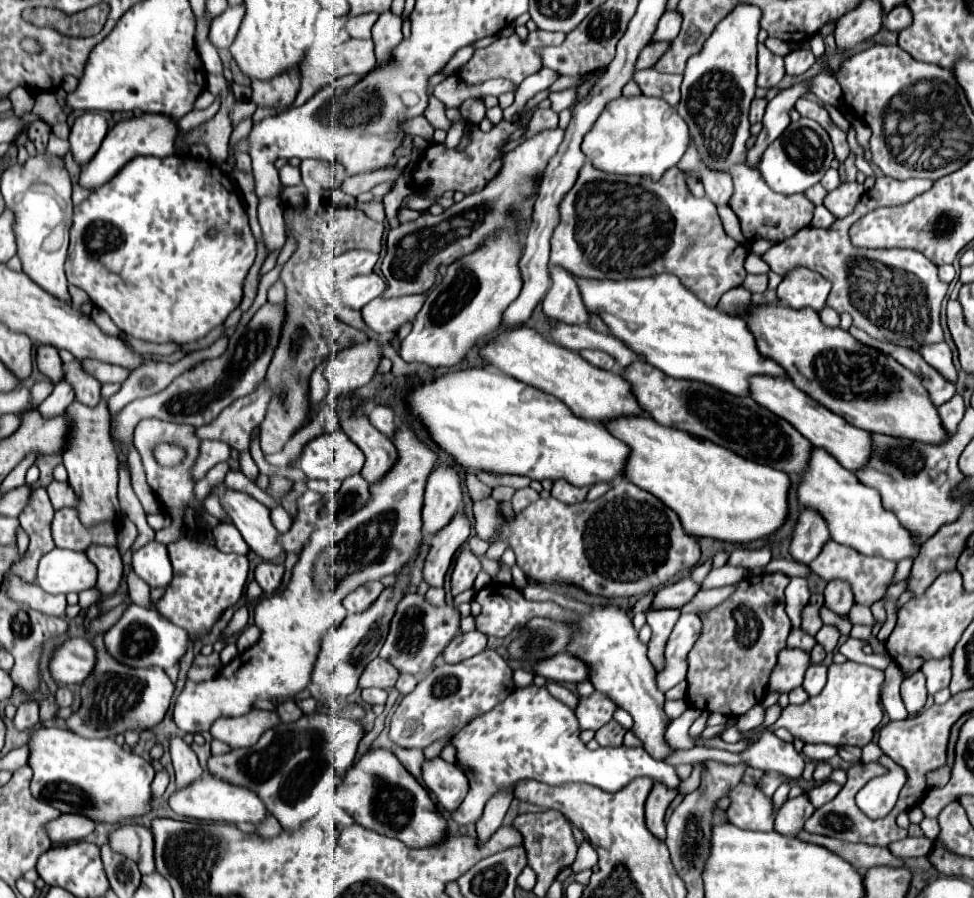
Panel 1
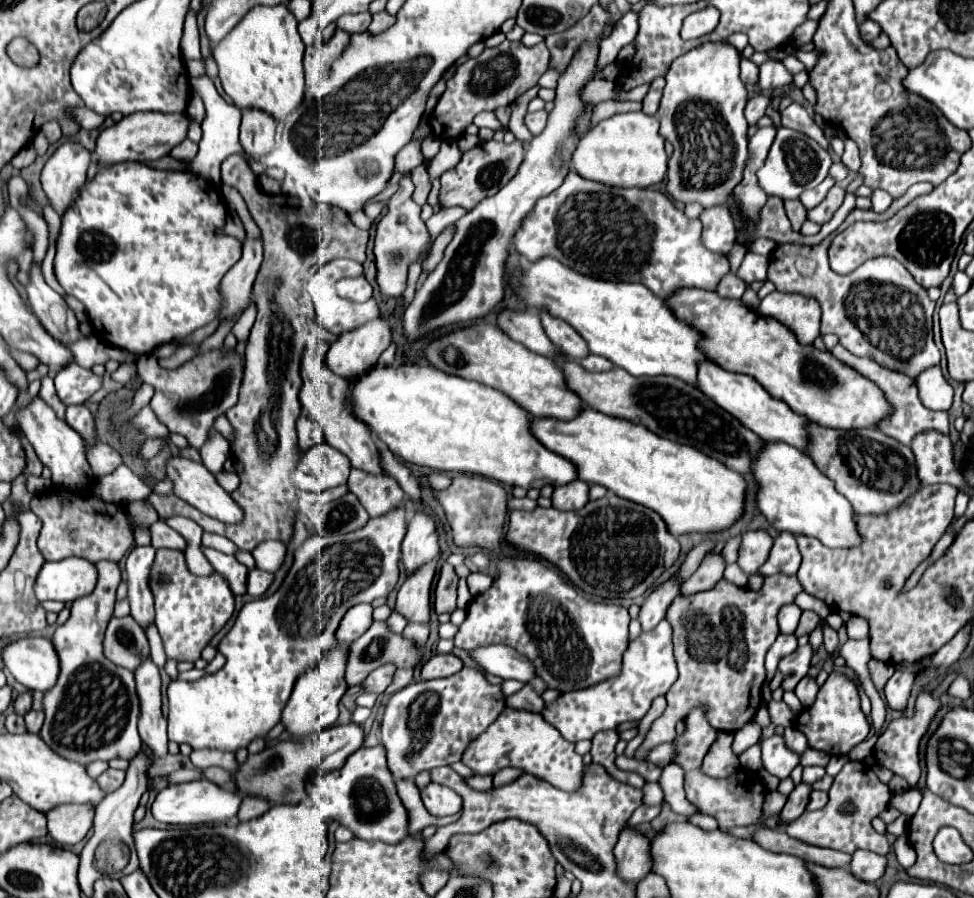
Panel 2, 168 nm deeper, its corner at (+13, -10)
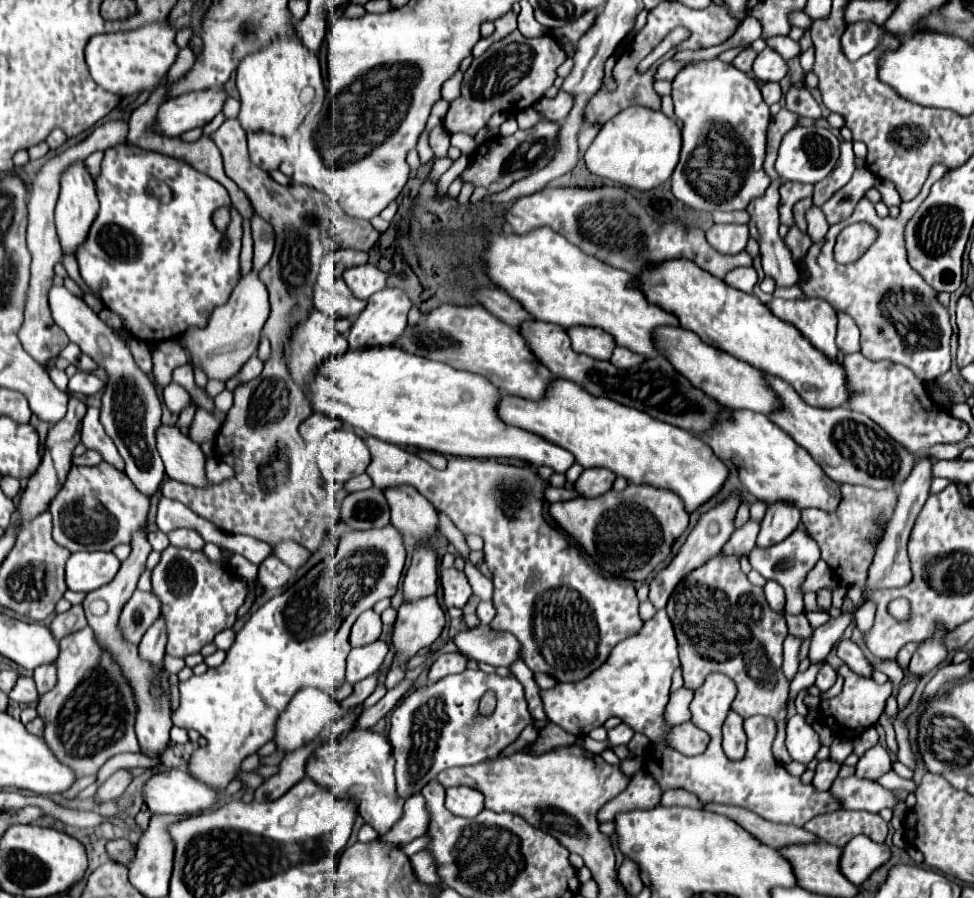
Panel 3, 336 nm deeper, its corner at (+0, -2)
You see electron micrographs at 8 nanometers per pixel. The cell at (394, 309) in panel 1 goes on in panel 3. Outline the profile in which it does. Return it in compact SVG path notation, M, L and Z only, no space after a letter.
M337 275L321 277L313 287L313 305L321 313L325 313L331 319L357 319L357 315L365 309L365 301L357 299L345 281Z

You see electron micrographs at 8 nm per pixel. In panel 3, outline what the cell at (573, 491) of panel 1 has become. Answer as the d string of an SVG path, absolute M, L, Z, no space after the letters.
M593 467L593 469L585 469L581 473L581 477L575 483L575 489L583 497L599 497L613 487L615 479L617 479L617 475L613 471L609 471L605 467Z

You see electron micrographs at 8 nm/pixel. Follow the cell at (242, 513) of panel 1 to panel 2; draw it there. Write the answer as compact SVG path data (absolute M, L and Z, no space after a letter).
M174 457L172 461L168 461L168 477L174 483L174 495L184 499L186 503L194 505L204 515L214 517L214 519L218 519L226 525L242 523L244 511L236 505L236 501L230 497L230 493L220 487L216 477L202 463L196 463L196 461L190 461L190 459L184 459L184 457Z

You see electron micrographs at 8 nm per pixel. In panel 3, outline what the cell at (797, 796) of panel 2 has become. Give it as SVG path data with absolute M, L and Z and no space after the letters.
M831 759L821 761L821 763L817 765L813 785L815 785L819 791L827 791L827 787L833 785L833 781L835 781L839 769L841 769L841 763L833 763Z

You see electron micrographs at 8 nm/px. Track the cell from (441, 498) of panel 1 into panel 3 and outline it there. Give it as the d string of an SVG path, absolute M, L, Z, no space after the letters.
M419 549L403 581L403 603L413 603L437 591L439 567L433 549Z

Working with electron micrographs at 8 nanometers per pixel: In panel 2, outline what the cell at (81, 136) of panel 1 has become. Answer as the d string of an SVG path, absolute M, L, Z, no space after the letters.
M74 141L62 143L44 165L40 181L50 203L60 215L70 205L74 191L86 181L88 165L90 151L82 143Z

